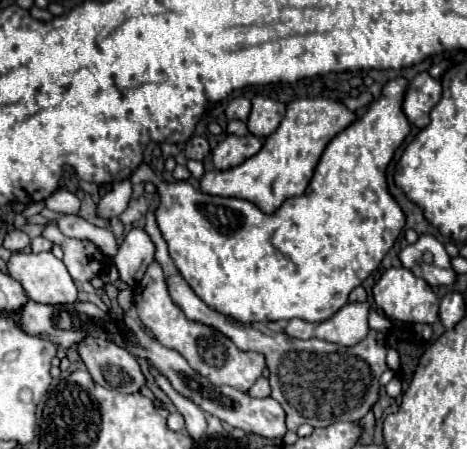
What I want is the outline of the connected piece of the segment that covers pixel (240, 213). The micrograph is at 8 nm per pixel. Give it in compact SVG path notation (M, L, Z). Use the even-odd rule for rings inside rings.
M404 79L390 81L382 97L372 101L368 113L330 141L306 193L286 199L272 215L260 211L246 199L206 195L186 181L158 183L158 227L168 243L176 269L206 305L224 315L234 315L234 319L242 319L242 323L288 321L294 317L318 323L348 303L350 291L380 265L406 225L406 215L388 193L386 181L386 167L396 147L400 147L410 133L410 125L402 113L404 89Z

